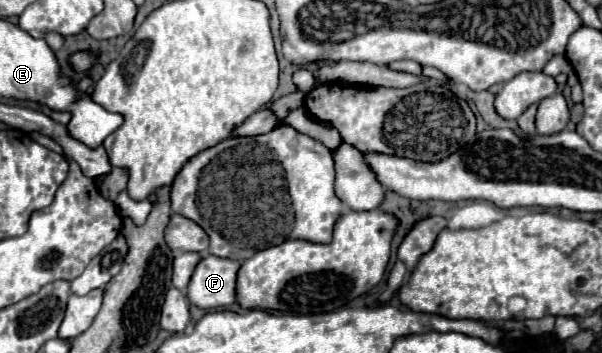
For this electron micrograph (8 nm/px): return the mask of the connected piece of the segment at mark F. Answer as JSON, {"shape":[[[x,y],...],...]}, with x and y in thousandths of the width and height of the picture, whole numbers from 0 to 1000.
{"shape":[[[341,722],[311,813],[314,853],[334,875],[377,870],[390,858],[390,796],[397,756],[397,739]]]}

